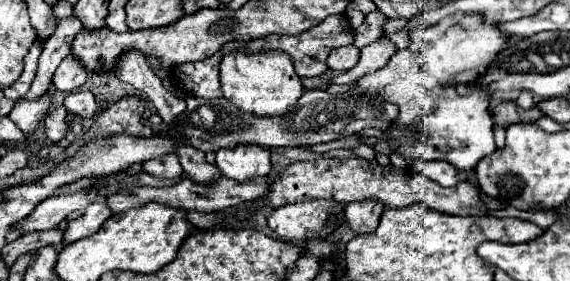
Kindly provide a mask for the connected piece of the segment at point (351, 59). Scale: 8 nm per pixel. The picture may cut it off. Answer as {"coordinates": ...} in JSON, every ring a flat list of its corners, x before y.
{"coordinates":[[352,44,334,48,330,52,330,56,328,56,328,68,334,70,334,72,346,72,346,70,356,66,358,54,360,54,360,50,356,46,352,46]]}

